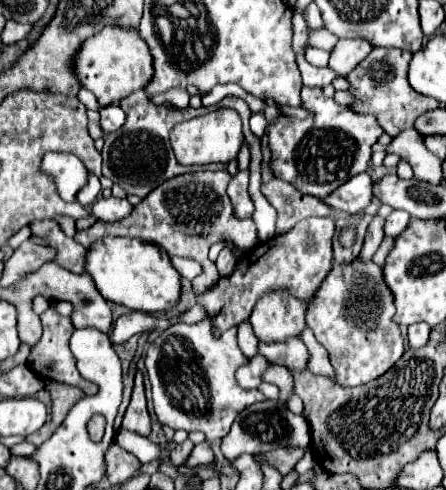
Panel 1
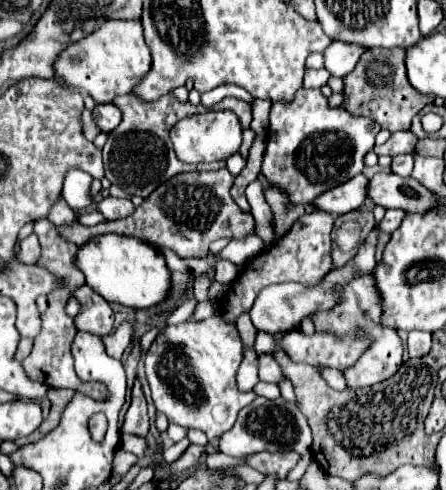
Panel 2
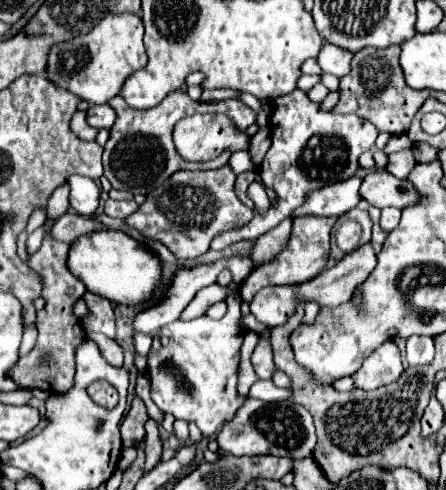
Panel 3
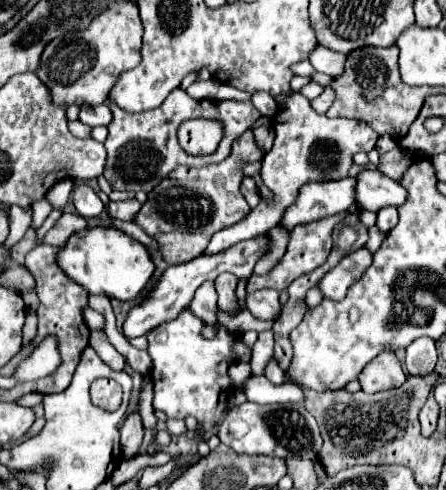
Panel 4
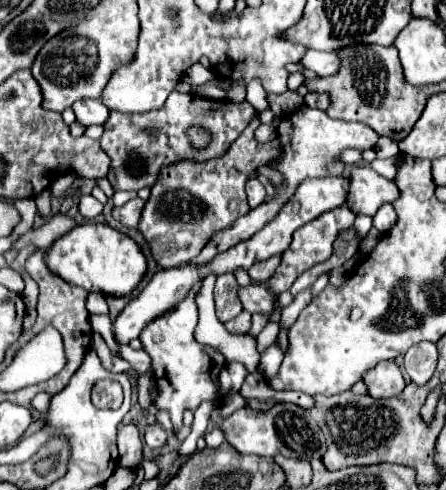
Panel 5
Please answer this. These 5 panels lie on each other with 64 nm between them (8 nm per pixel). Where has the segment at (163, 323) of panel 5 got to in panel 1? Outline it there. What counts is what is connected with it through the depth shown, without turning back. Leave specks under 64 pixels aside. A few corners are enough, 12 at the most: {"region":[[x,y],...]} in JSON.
{"region":[[176,322],[144,362],[172,430],[224,438],[266,400],[234,374],[232,328]]}

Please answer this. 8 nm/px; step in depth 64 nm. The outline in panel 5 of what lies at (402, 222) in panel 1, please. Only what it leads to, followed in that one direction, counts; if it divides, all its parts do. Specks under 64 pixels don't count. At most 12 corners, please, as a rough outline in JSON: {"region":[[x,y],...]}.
{"region":[[384,206],[374,216],[374,228],[384,234],[396,224],[394,206]]}

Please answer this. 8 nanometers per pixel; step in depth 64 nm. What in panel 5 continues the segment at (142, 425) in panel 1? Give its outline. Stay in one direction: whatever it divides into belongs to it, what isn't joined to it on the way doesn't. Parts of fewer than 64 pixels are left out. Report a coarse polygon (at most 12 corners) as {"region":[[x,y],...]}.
{"region":[[138,426],[118,430],[122,466],[140,466],[142,434]]}

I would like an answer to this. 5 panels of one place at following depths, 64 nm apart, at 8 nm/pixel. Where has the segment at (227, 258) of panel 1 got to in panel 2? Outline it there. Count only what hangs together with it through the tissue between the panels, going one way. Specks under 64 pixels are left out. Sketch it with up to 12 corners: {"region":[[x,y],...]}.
{"region":[[230,260],[216,262],[216,280],[232,282],[238,266]]}

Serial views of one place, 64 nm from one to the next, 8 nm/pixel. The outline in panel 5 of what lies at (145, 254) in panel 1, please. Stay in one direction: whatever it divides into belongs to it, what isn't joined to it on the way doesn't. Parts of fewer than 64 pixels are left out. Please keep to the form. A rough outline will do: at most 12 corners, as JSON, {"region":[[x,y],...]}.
{"region":[[80,224],[48,248],[70,284],[130,296],[148,264],[108,224]]}

